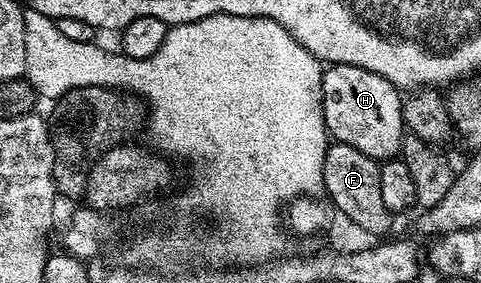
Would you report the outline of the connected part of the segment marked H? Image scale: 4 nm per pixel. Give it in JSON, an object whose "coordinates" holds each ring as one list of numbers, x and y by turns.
{"coordinates":[[343,63,329,64,322,73,322,108,329,138,352,145,372,160,393,159,401,152,402,101,399,88,368,69]]}

